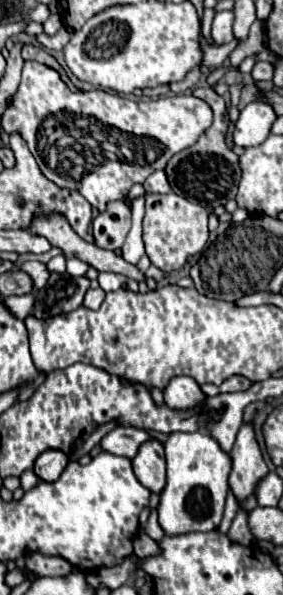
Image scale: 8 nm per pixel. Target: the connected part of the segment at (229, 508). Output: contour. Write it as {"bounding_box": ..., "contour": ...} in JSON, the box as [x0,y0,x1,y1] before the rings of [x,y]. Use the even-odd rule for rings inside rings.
{"bounding_box":[219,491,239,533],"contour":[[[229,491],[229,495],[227,495],[227,505],[225,505],[225,515],[223,515],[223,521],[221,521],[221,525],[219,525],[219,531],[221,531],[221,533],[227,533],[227,529],[229,529],[229,525],[231,525],[231,521],[233,521],[233,517],[235,517],[237,511],[239,511],[237,497],[233,495],[233,491]]]}

